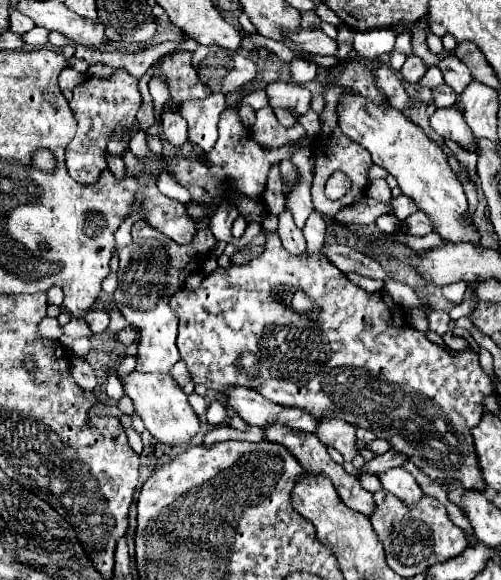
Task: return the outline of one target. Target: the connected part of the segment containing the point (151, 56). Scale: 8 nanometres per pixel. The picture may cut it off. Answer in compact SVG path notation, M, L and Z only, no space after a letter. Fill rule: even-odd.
M182 35L178 41L164 41L164 43L158 43L158 45L152 45L140 53L118 53L118 51L96 51L96 49L90 49L90 47L84 47L80 43L74 43L74 41L68 41L70 45L76 47L76 53L74 57L80 57L80 59L86 59L90 65L96 65L96 63L104 63L104 65L110 65L110 67L124 67L128 69L128 73L136 79L140 79L162 55L170 53L170 51L176 51L178 45L182 41L186 41L188 37Z

